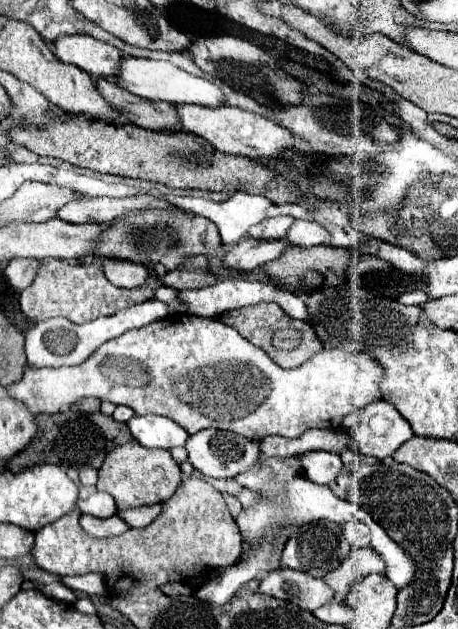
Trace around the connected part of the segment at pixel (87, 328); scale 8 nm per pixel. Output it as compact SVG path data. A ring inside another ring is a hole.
M145 301L135 307L127 307L125 311L117 311L109 317L99 317L83 325L75 325L67 321L65 317L55 317L49 321L41 321L35 327L31 327L25 335L25 353L27 363L31 367L65 367L65 365L79 365L85 359L89 359L103 343L107 343L111 337L119 337L131 329L145 327L149 323L161 321L171 313L167 303L161 301Z

